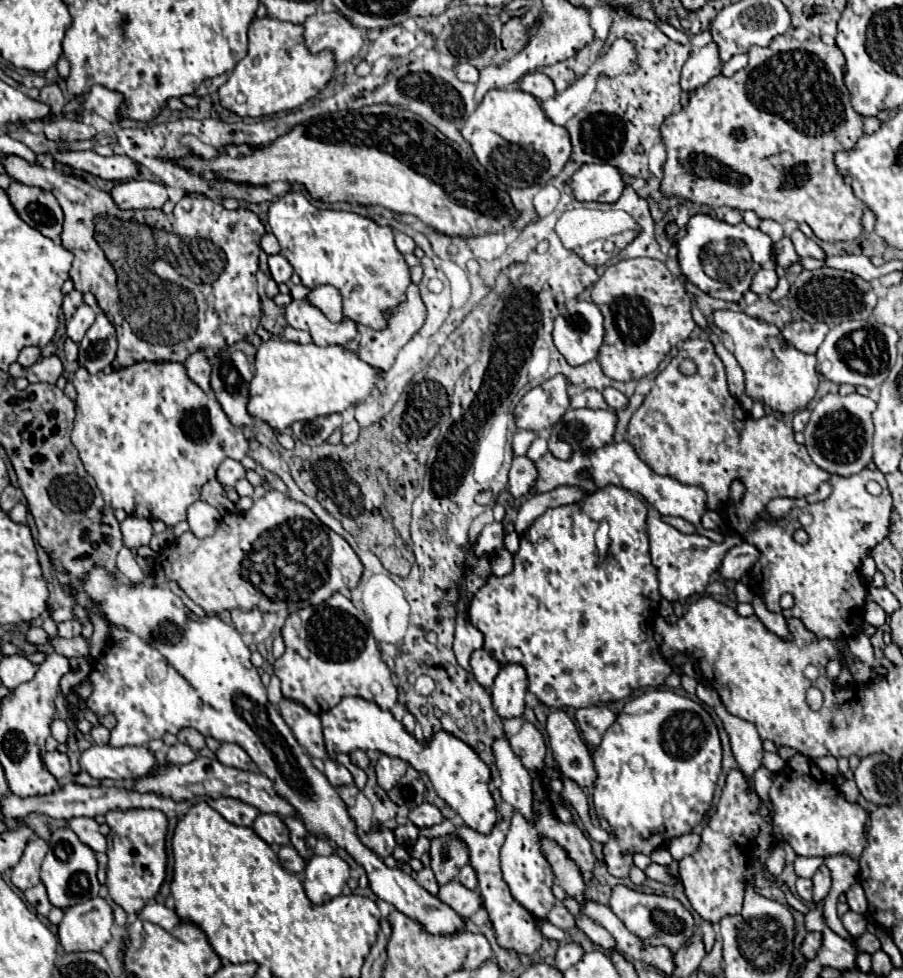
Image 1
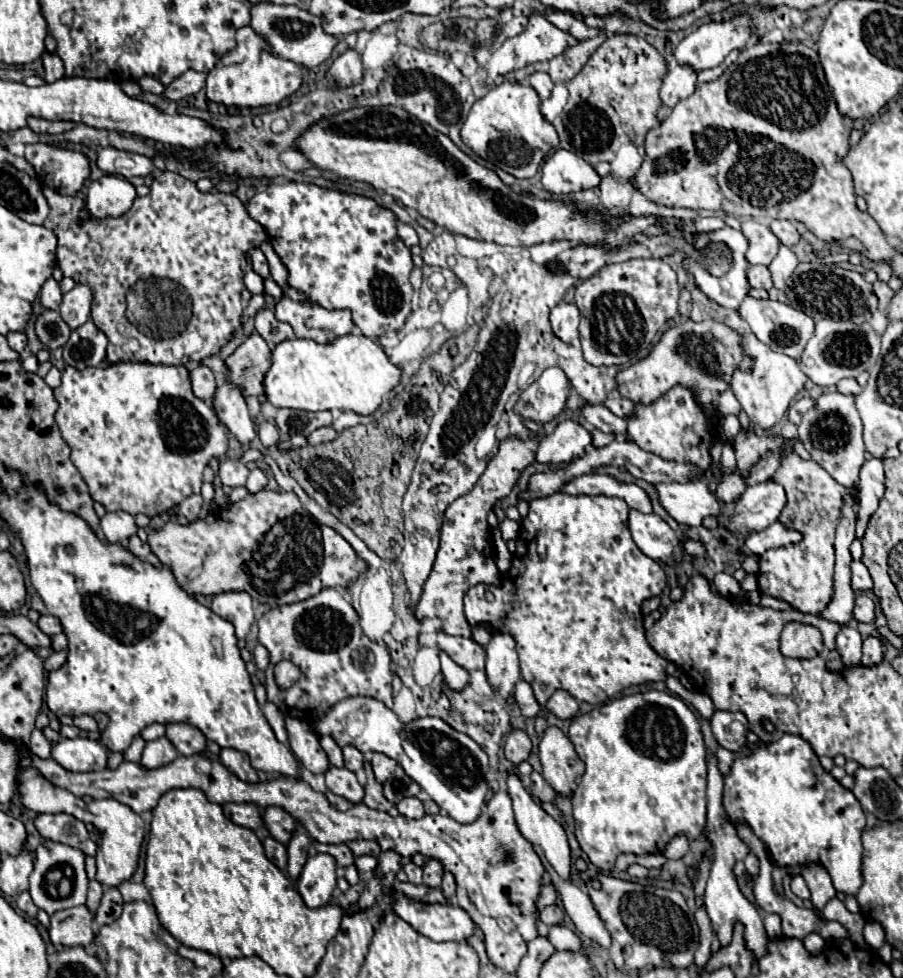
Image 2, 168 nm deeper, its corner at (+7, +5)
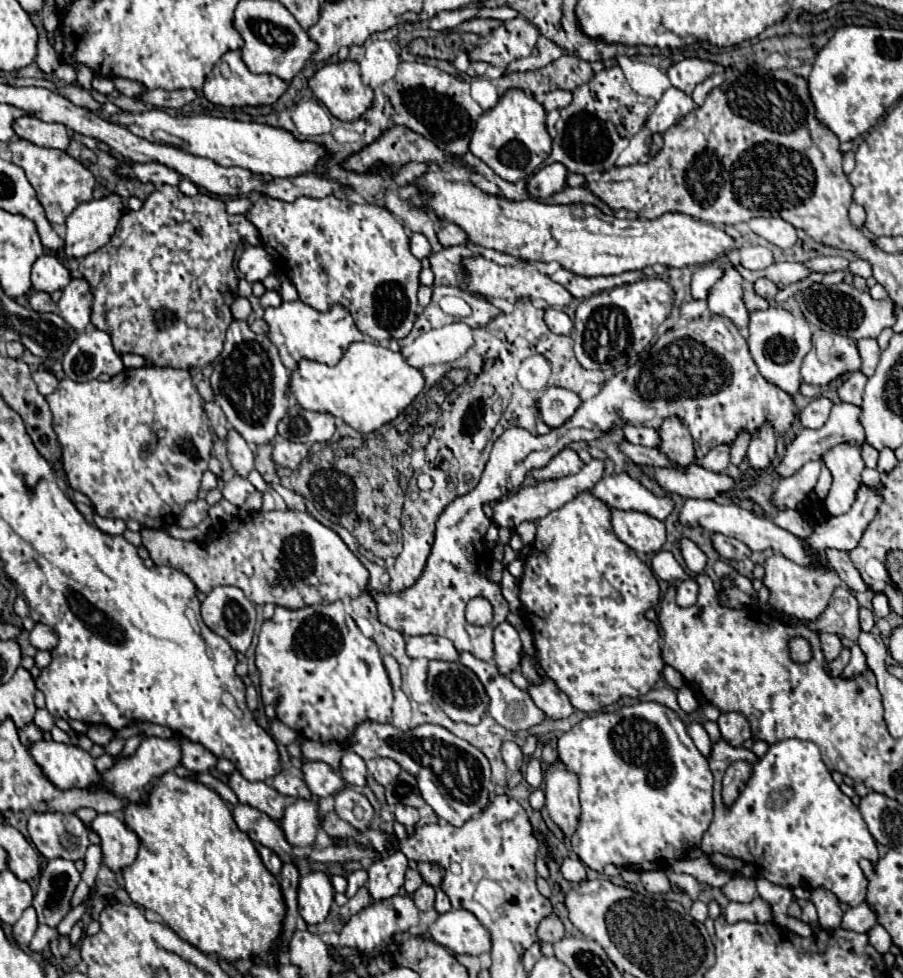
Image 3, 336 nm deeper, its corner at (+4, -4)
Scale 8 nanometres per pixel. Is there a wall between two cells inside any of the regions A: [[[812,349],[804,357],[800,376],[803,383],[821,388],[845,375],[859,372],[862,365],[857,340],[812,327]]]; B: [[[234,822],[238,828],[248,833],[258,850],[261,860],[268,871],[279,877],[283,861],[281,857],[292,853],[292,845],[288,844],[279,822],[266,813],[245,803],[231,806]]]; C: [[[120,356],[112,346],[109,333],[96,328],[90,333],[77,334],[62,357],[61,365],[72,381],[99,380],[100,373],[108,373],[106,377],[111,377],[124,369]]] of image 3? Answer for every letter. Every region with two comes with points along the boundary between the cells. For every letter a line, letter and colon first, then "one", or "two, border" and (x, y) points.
A: one
B: two, border (255, 844), (260, 843), (267, 846), (280, 857)
C: one

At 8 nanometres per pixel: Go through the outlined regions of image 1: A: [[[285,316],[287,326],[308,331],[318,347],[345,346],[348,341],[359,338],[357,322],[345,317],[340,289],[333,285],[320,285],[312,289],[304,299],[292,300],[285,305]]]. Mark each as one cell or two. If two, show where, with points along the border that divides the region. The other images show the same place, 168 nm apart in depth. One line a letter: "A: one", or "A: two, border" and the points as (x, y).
A: two, border (304, 298), (333, 322), (343, 321), (346, 318)

